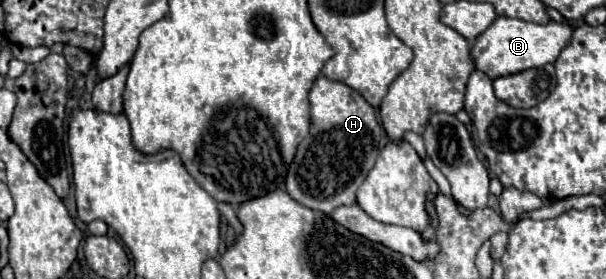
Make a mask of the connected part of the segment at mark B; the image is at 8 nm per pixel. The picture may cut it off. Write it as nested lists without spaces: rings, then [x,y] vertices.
[[[497,17],[493,25],[475,39],[471,55],[475,67],[485,71],[491,79],[495,79],[499,75],[511,75],[533,67],[543,67],[545,63],[555,63],[561,49],[569,45],[573,31],[575,27],[569,23],[549,21],[545,25],[539,25],[539,23],[527,23],[511,17]]]

